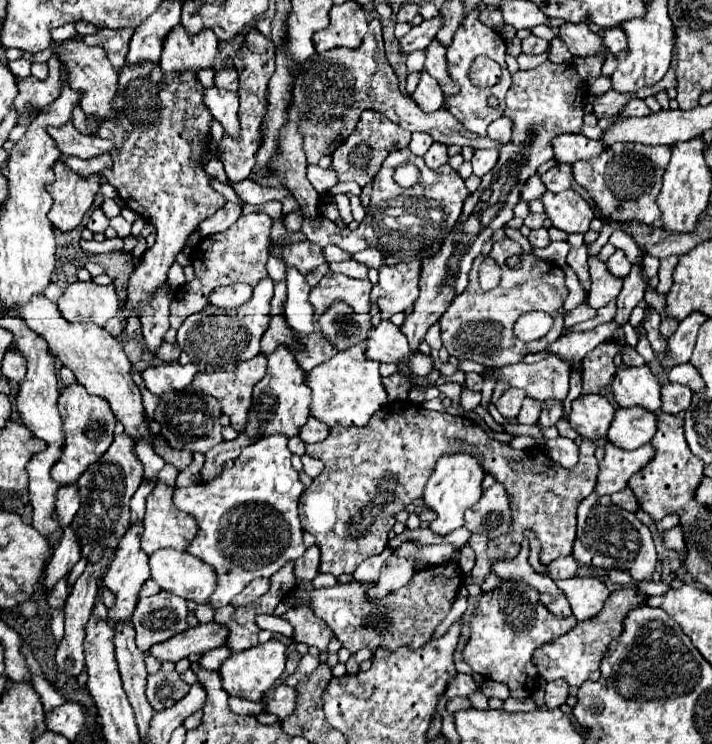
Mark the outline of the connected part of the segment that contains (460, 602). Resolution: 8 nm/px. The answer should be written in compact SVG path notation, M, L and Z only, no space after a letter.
M456 597L456 601L454 601L454 605L452 605L450 613L448 613L448 615L446 615L446 619L436 627L434 637L440 637L442 633L446 633L446 629L454 623L454 619L456 619L456 617L460 617L460 615L466 611L466 607L468 607L468 597Z

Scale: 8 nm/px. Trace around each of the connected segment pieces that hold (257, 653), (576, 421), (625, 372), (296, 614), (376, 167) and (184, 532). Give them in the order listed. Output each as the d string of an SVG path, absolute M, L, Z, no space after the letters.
M270 639L268 643L260 643L256 647L250 647L242 653L230 655L222 665L220 665L220 677L222 677L222 687L240 699L248 699L248 701L262 701L264 695L274 687L274 683L280 679L280 675L284 673L284 663L286 663L286 647L276 641Z
M580 395L572 401L570 425L582 439L606 439L614 421L614 407L604 395Z
M616 363L616 375L612 381L612 391L620 407L640 405L650 411L660 409L660 379L648 367L622 367Z
M310 605L292 607L288 613L284 613L284 617L294 625L294 641L296 643L314 645L320 651L328 649L328 643L332 641L334 633L326 621L322 621L320 617L314 615Z
M366 109L362 111L362 117L354 133L332 153L332 169L338 173L338 181L354 179L360 187L364 187L380 171L382 161L388 157L388 153L396 149L404 149L408 147L408 143L410 143L410 133L406 133L400 125L392 123L388 117L382 117L382 113L374 109Z
M158 481L150 497L146 499L144 533L140 545L142 551L148 555L164 547L186 551L192 539L198 535L198 525L194 517L174 509L172 491L174 487Z

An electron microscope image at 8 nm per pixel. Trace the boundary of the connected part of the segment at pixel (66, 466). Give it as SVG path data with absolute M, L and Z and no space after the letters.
M78 383L66 387L60 393L58 411L60 411L62 429L64 429L64 449L62 449L62 457L52 467L52 479L60 487L66 487L66 485L74 485L80 479L80 475L86 471L86 467L98 461L98 457L102 457L106 449L112 445L116 417L110 405L106 405L102 397L88 395L86 389L82 389L82 385Z

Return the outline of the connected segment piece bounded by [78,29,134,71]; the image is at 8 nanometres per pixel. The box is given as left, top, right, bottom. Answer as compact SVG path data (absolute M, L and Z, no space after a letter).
M100 29L96 35L86 35L86 37L78 35L78 39L82 39L82 43L90 47L106 49L112 65L120 71L126 65L126 53L128 53L128 43L130 43L132 33L134 29L118 29L118 31Z

